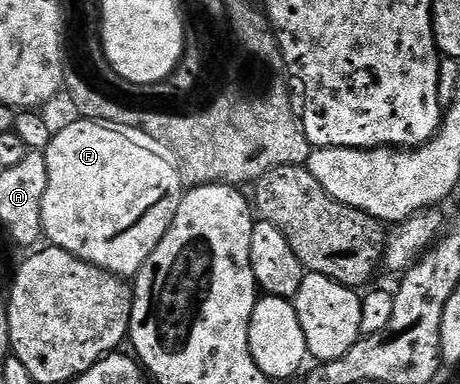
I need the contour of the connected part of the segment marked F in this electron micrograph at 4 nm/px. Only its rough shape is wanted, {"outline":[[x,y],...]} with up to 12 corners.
{"outline":[[77,117],[45,146],[41,234],[136,277],[177,166]]}

